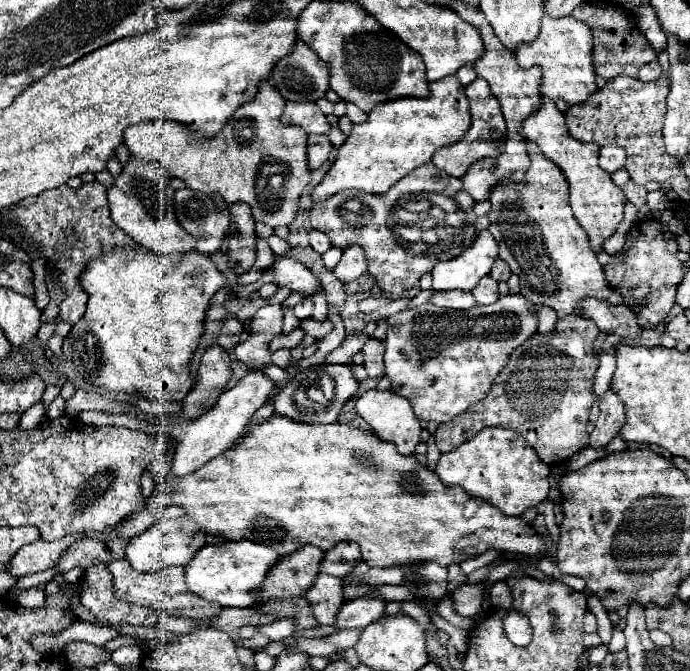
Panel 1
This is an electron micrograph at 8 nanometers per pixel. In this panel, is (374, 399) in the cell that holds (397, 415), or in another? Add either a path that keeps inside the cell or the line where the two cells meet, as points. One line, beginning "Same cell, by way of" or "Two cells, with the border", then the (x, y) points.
Same cell, by way of (383, 408)

